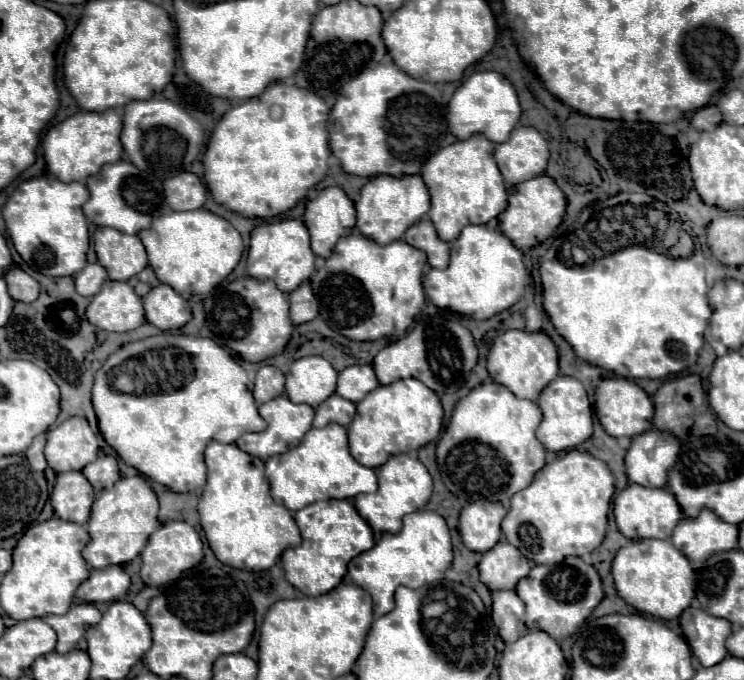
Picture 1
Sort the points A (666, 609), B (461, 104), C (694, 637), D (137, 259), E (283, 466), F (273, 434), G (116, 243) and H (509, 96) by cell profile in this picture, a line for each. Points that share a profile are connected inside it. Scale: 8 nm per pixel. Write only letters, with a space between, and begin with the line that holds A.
A
B H
C
D G
E
F

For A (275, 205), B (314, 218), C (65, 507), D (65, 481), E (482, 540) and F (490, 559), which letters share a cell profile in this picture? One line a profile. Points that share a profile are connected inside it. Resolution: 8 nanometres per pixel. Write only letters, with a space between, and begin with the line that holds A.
A
B
C D
E
F

